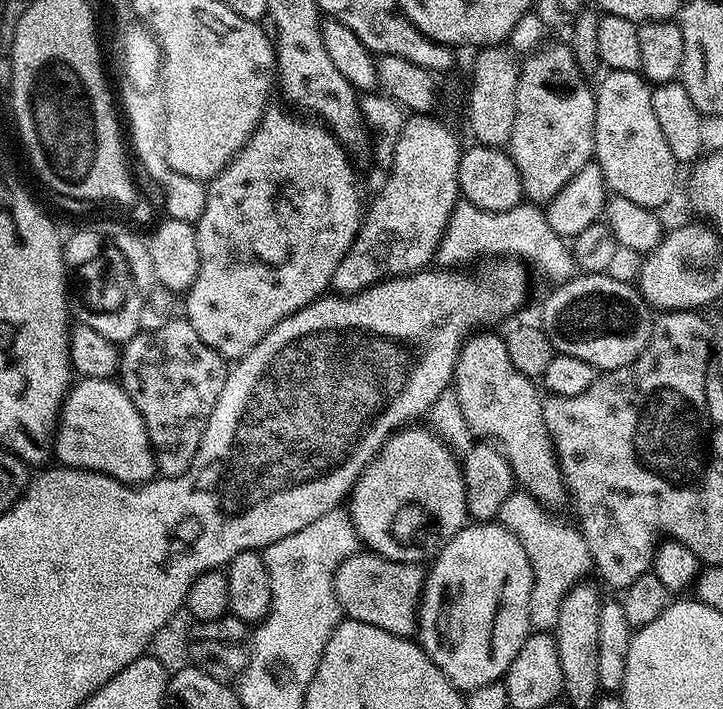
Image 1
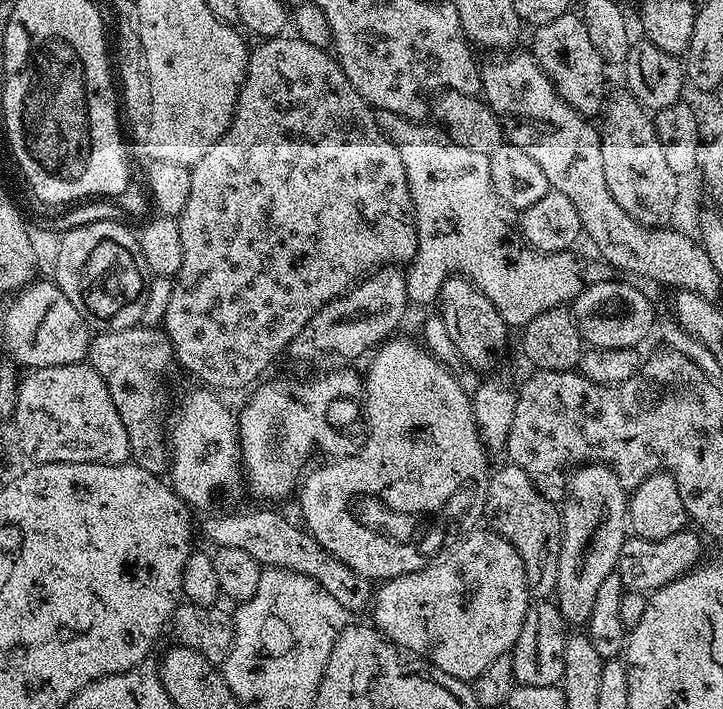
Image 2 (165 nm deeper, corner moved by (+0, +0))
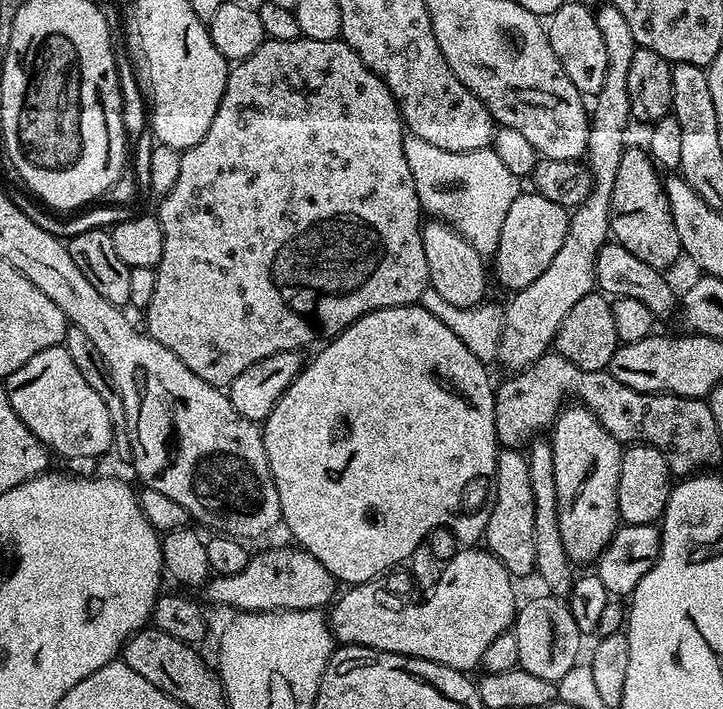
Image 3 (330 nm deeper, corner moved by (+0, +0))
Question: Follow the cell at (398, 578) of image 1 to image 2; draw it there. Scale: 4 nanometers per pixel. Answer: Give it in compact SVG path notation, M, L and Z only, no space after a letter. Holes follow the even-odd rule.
M260 506L257 512L240 512L237 516L208 516L204 520L204 536L216 548L225 548L226 546L238 546L238 550L246 550L246 554L250 554L250 558L257 560L264 568L288 568L292 572L301 572L310 578L314 578L314 582L318 582L318 586L322 586L322 590L326 590L326 594L331 594L334 602L339 602L349 614L356 614L369 607L374 599L374 584L367 576L359 576L354 570L350 570L350 566L346 566L346 562L342 562L338 558L334 558L334 554L330 554L317 542L313 540L311 534L303 527L291 524L290 521L284 520L284 516L280 512L271 512L271 507Z

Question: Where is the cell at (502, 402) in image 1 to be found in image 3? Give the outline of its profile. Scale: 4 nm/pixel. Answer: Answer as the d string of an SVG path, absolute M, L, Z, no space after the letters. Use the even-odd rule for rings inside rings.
M435 218L429 219L422 228L422 250L426 250L426 270L431 288L438 290L442 298L454 302L454 306L474 306L485 303L490 284L490 272L484 269L485 257L481 256L462 234L455 232L449 224Z

